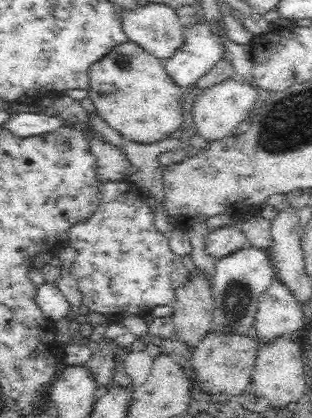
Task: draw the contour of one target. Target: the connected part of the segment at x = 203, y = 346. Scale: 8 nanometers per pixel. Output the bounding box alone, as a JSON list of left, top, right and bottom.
[191,331,262,397]

